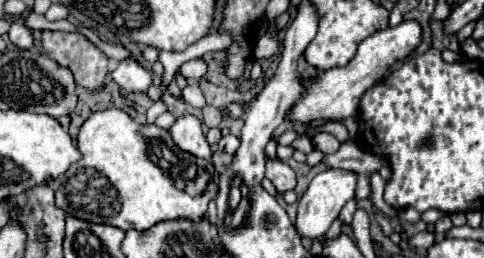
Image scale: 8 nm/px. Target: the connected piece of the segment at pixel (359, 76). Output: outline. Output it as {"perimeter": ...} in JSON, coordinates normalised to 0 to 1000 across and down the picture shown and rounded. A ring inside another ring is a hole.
{"perimeter":[[[835,78],[822,101],[802,101],[756,155],[744,163],[736,217],[715,248],[698,264],[682,264],[669,279],[657,279],[653,302],[624,302],[624,364],[612,388],[612,403],[599,419],[591,465],[616,473],[616,481],[640,481],[649,465],[711,465],[719,450],[731,450],[740,426],[740,388],[744,372],[773,333],[798,271],[818,248],[822,233],[843,225],[855,209],[855,194],[872,163],[872,101],[860,78]]]}

